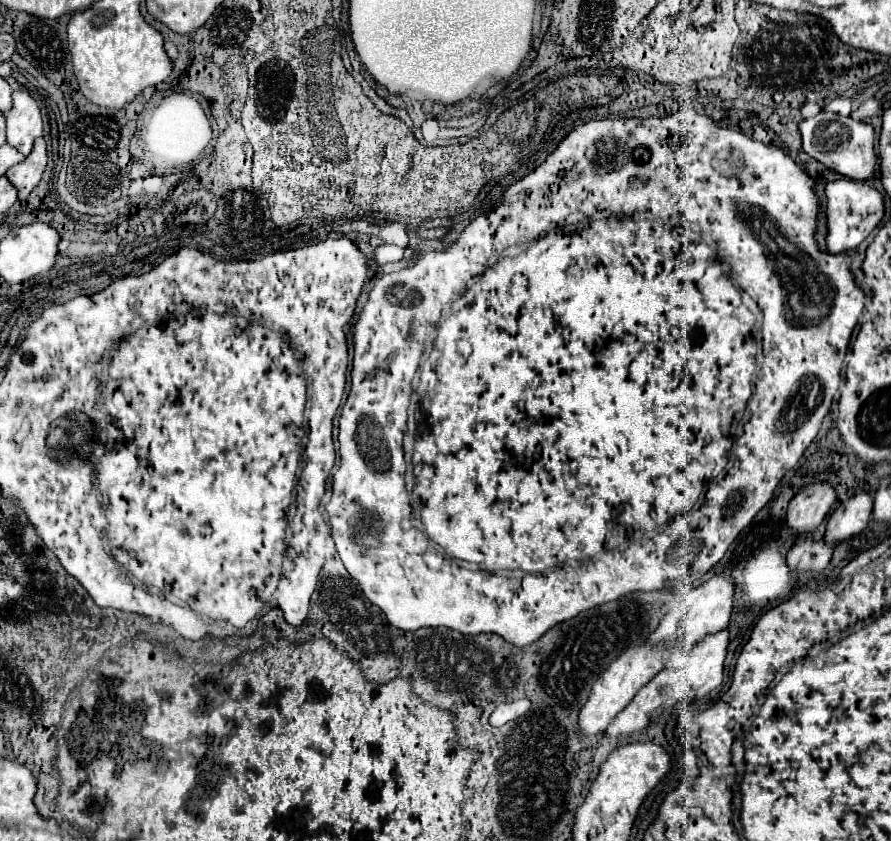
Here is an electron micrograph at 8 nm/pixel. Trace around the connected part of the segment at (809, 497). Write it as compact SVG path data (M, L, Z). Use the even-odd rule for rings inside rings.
M814 482L806 488L802 488L792 500L790 500L790 506L788 506L788 526L792 530L798 532L798 536L812 536L816 526L824 520L824 516L828 514L828 510L832 508L836 500L836 490L828 484L828 482Z

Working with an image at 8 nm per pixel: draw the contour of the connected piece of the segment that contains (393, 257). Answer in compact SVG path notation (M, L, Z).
M380 244L376 248L374 258L376 258L376 262L380 266L386 264L386 262L398 262L398 260L404 258L404 250L395 245Z

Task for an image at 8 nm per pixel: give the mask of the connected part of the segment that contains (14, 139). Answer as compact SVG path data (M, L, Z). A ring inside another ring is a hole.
M14 92L12 94L14 106L6 114L6 142L14 146L20 154L28 156L32 150L34 138L42 136L42 116L40 108L28 92Z

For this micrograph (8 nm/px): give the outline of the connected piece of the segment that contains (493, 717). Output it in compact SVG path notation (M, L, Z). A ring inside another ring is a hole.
M526 698L514 700L514 702L506 702L506 704L500 704L500 706L490 714L488 722L490 722L492 726L496 726L496 728L498 728L498 726L504 726L506 722L510 722L510 720L522 716L528 708L530 708L530 702L528 702Z

